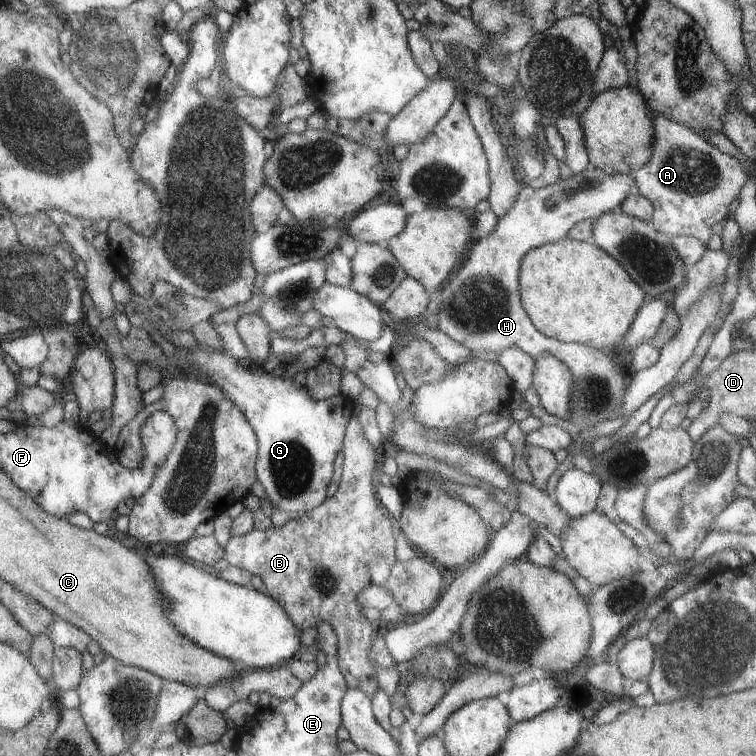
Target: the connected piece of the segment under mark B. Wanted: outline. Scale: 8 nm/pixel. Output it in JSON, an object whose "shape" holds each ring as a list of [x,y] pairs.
{"shape":[[[357,416],[349,419],[340,450],[343,456],[341,478],[330,497],[325,497],[321,504],[308,510],[300,518],[285,522],[278,530],[273,527],[266,530],[253,528],[240,535],[231,535],[222,547],[222,558],[229,567],[237,567],[259,576],[265,586],[264,594],[275,599],[284,608],[288,619],[297,629],[313,627],[319,621],[329,622],[336,634],[336,667],[346,682],[346,688],[359,689],[371,696],[378,688],[376,670],[371,665],[369,654],[371,641],[376,635],[371,630],[369,621],[360,614],[362,608],[355,603],[355,596],[369,585],[367,565],[375,554],[381,554],[387,564],[395,560],[395,540],[391,522],[385,518],[386,512],[376,498],[373,472],[381,458],[376,448],[362,435]]]}

